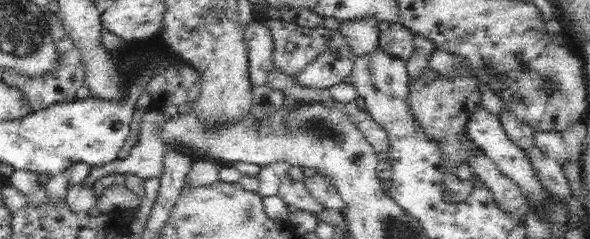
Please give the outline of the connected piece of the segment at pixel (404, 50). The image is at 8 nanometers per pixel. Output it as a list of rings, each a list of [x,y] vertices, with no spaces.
[[[382,20],[378,45],[408,63],[415,46],[414,36],[415,32],[400,23]]]

